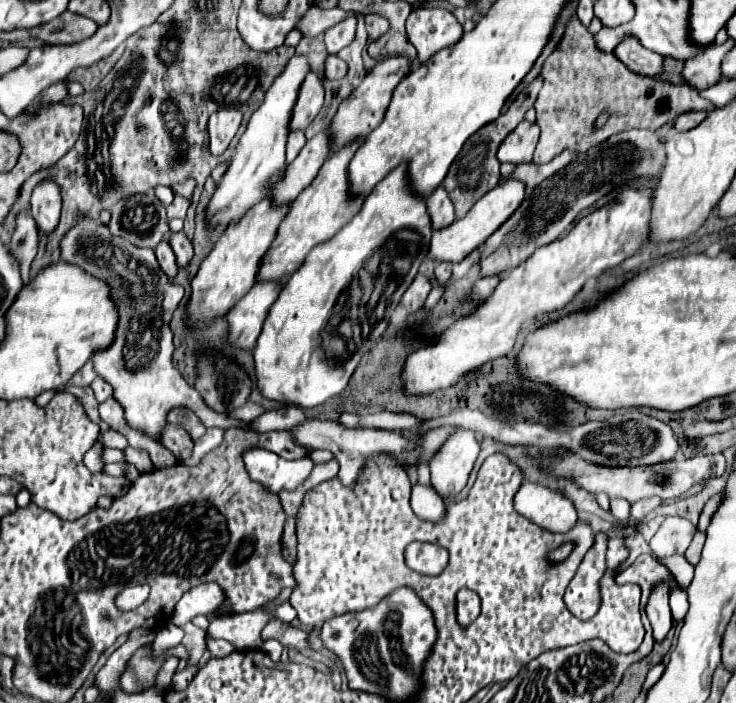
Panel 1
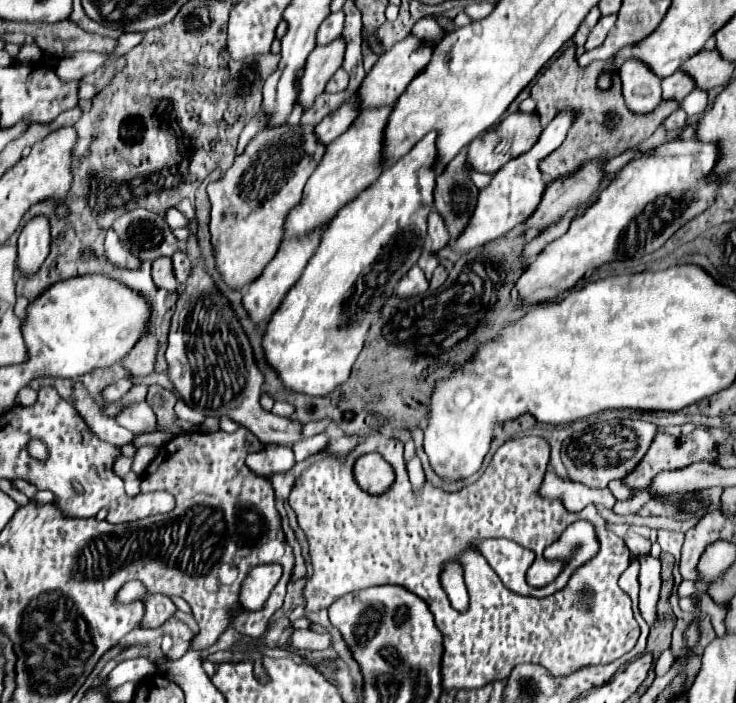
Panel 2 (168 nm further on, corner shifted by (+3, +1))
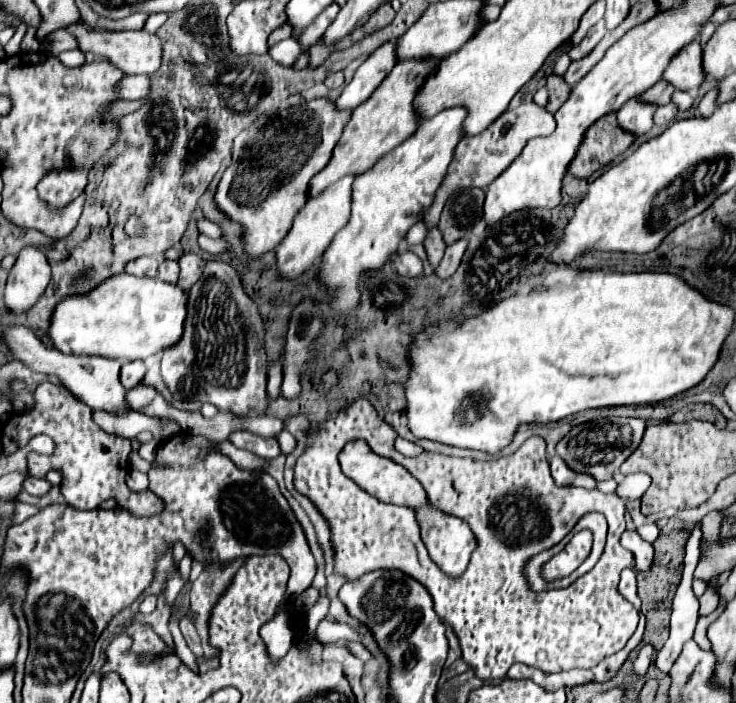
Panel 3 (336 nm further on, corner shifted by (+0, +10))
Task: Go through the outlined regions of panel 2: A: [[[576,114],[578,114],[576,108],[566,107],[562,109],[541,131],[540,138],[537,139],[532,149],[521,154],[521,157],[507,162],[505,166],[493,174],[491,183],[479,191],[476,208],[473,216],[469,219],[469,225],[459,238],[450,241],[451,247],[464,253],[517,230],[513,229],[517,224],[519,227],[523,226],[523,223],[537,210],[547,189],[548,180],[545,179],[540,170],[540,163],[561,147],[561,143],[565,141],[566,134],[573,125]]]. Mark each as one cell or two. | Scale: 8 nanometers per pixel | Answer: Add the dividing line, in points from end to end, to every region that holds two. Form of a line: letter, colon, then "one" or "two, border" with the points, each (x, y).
A: one

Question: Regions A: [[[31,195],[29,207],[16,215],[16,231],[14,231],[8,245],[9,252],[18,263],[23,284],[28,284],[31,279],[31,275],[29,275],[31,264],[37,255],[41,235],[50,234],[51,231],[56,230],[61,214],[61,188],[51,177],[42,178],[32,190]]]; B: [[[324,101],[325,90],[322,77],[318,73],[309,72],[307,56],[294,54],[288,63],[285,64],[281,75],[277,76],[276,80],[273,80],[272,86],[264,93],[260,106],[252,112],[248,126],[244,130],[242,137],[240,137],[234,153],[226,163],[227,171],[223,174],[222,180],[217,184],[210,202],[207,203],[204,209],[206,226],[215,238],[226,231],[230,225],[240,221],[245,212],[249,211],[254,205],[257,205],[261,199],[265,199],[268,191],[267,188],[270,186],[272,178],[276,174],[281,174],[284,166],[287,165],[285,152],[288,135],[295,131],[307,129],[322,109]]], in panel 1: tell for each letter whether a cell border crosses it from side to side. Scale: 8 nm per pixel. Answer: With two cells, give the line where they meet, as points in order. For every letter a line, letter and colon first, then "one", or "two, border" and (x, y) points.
A: two, border (29, 206), (36, 228), (42, 234)
B: two, border (309, 72), (299, 84), (297, 97), (290, 111), (287, 122), (287, 129), (290, 132)

